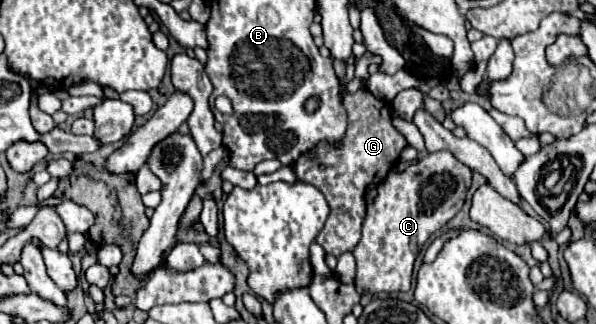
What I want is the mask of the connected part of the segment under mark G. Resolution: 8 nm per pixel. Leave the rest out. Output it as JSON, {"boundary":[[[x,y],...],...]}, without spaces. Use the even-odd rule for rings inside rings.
{"boundary":[[[358,90],[354,94],[344,92],[344,106],[348,112],[348,132],[344,136],[346,146],[340,146],[338,150],[336,148],[324,150],[322,154],[318,154],[316,160],[312,160],[318,162],[314,166],[312,164],[308,166],[306,164],[308,160],[304,158],[298,158],[292,164],[296,178],[316,186],[330,204],[330,216],[320,234],[316,236],[316,242],[326,250],[326,254],[332,256],[340,256],[344,252],[354,250],[354,246],[360,240],[360,226],[366,212],[364,194],[372,184],[372,180],[376,186],[386,178],[388,170],[398,160],[398,152],[406,146],[404,136],[392,126],[390,120],[392,112],[388,102],[378,100],[368,90]]]}

